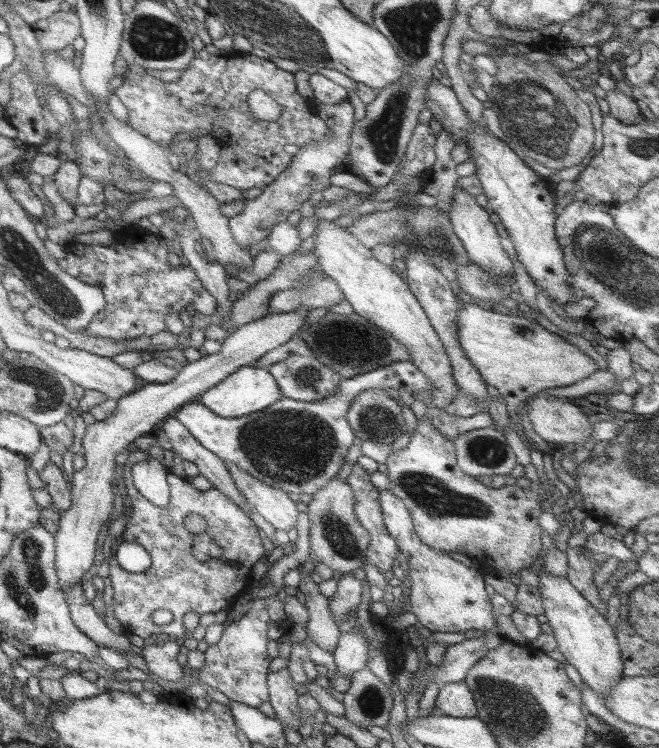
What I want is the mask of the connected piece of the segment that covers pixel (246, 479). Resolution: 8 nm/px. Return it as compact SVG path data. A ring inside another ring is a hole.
M227 464L227 470L235 482L235 488L241 492L241 498L255 510L255 514L271 524L275 532L291 532L295 528L299 510L297 502L287 498L287 492L265 486L247 472L241 472L235 464Z

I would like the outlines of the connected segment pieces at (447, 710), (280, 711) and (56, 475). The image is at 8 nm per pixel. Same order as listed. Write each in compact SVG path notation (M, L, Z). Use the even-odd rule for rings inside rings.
M465 682L441 684L435 698L435 712L449 718L473 718L477 716L477 706L473 694Z
M283 668L283 670L277 670L277 672L269 672L267 674L267 690L269 690L269 704L271 708L275 710L277 718L291 726L291 728L299 728L299 720L291 714L293 710L297 710L297 686L295 682L291 680L289 672Z
M51 460L43 466L43 470L39 470L41 486L51 496L49 508L57 510L57 512L65 512L65 510L71 508L71 492L67 490L67 484L65 484L61 472L63 470L59 470Z

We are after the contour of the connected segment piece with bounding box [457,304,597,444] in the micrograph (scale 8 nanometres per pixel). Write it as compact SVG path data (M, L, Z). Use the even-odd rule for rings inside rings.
M459 304L459 308L461 310L457 312L457 340L469 362L485 380L485 384L499 390L499 396L505 402L509 422L511 426L515 426L517 436L523 444L527 444L529 440L523 434L523 426L519 424L521 420L515 410L525 400L537 396L543 390L575 384L597 372L597 366L587 354L571 346L561 336L543 330L531 316L501 314L501 310L481 310L475 304Z

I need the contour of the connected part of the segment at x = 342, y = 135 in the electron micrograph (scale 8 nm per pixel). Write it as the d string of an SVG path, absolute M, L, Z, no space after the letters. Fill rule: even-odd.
M345 98L341 104L317 104L317 116L323 120L323 128L329 130L329 136L327 132L323 132L319 140L311 140L311 144L297 148L297 152L289 158L287 170L283 170L269 186L265 186L257 198L243 202L245 208L239 216L229 218L229 230L239 246L249 248L251 244L267 238L275 224L287 220L291 212L299 210L299 206L309 200L311 192L323 192L325 188L329 188L329 178L335 174L333 170L345 164L345 158L349 156L349 136L355 124L349 98Z

